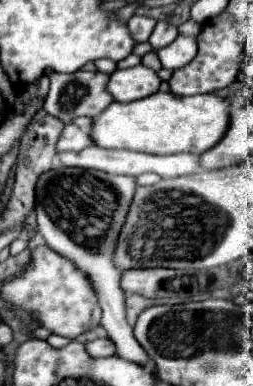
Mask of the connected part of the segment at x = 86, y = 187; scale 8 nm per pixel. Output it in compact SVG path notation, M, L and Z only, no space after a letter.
M59 168L41 174L35 192L37 192L35 204L37 232L49 248L73 260L77 268L87 272L89 278L93 280L103 308L101 326L115 342L117 356L139 364L149 364L149 368L155 368L155 364L147 358L147 352L133 338L131 326L125 320L125 294L119 288L121 270L117 270L111 260L115 240L119 236L119 230L125 222L129 204L135 194L135 178L107 174L101 170Z

